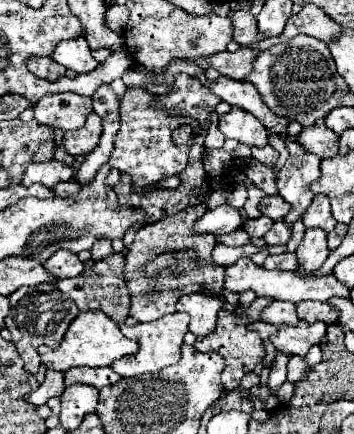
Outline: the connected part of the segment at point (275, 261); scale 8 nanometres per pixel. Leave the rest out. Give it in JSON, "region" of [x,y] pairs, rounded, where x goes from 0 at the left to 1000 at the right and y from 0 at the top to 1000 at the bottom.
{"region":[[[760,585],[743,618],[754,622],[839,622],[839,594],[833,585]]]}

